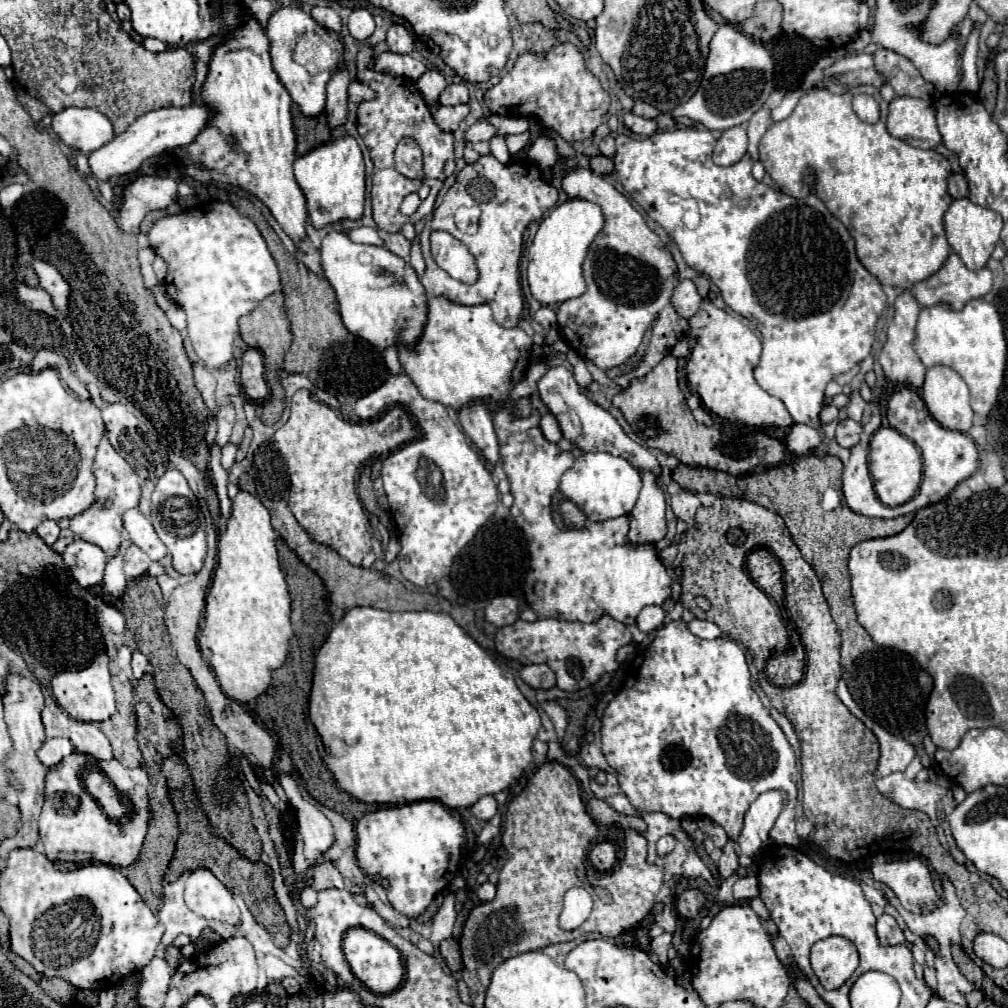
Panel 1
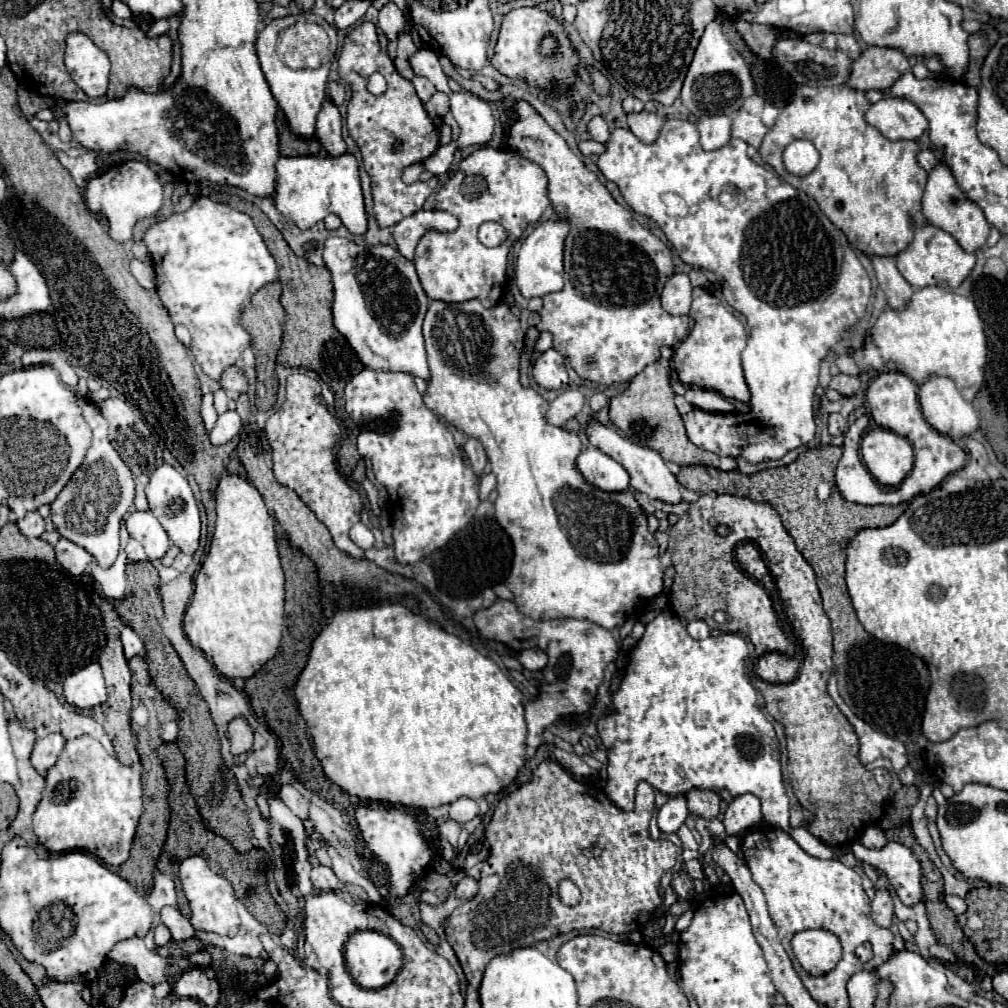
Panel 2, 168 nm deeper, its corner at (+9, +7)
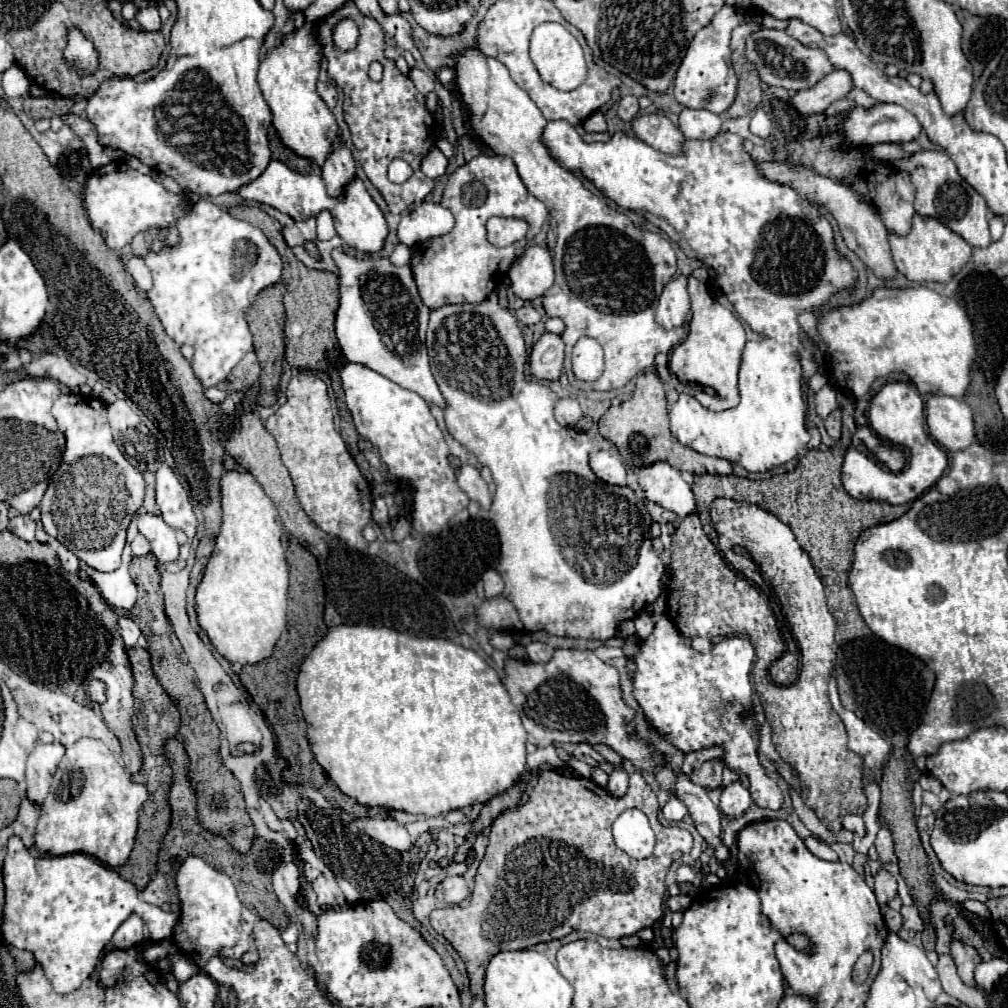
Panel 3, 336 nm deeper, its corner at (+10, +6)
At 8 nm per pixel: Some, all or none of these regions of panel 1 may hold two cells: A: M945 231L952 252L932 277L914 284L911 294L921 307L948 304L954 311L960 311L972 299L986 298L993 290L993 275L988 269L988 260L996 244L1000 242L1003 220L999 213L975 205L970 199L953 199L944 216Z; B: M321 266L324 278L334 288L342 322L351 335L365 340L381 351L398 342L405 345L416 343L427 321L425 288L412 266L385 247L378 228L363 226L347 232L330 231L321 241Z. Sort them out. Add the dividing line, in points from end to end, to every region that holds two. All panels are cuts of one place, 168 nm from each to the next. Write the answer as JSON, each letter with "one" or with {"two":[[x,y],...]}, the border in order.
{"A":{"two":[[952,252],[954,251],[970,270],[986,266]]},"B":{"two":[[347,232],[356,242],[384,246]]}}

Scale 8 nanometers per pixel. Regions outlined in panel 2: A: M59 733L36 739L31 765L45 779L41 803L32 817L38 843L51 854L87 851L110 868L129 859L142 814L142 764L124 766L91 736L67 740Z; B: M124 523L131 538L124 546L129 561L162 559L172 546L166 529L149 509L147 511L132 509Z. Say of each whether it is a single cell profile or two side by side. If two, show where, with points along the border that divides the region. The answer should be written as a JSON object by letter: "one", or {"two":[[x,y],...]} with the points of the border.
{"A":{"two":[[64,743],[56,762],[47,771],[45,777]]},"B":{"two":[[131,538],[133,537],[142,546],[148,558]]}}

